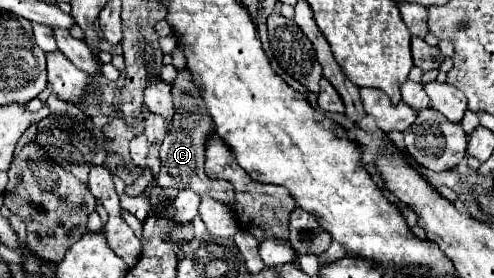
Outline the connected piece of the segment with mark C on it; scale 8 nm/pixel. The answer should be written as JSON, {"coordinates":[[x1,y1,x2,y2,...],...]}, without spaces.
{"coordinates":[[181,71,171,87,171,95,175,101,175,117,171,121,171,131,167,133,163,145,161,145,161,171,157,175,159,187,177,187,179,191,191,189,197,195,211,195,219,201,223,201,229,209,233,205,235,193,233,185,229,181,221,179,209,179,203,171,203,155,205,155,205,141,209,139,209,133,213,131,213,121,205,109,205,103,201,99,199,89,195,89,189,71]]}

